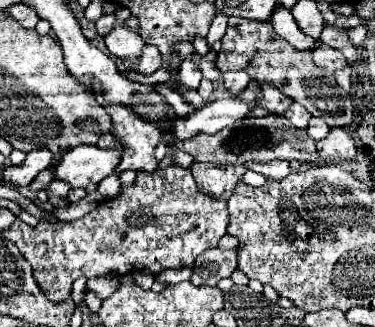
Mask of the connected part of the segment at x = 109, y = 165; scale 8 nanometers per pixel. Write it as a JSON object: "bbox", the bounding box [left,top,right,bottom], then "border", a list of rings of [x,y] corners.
{"bbox":[53,146,121,188],"border":[[[77,146],[71,148],[61,156],[61,160],[53,166],[55,180],[61,180],[69,184],[69,188],[87,188],[89,184],[99,184],[105,176],[113,172],[113,168],[119,164],[121,156],[115,150],[101,150],[99,146]]]}

